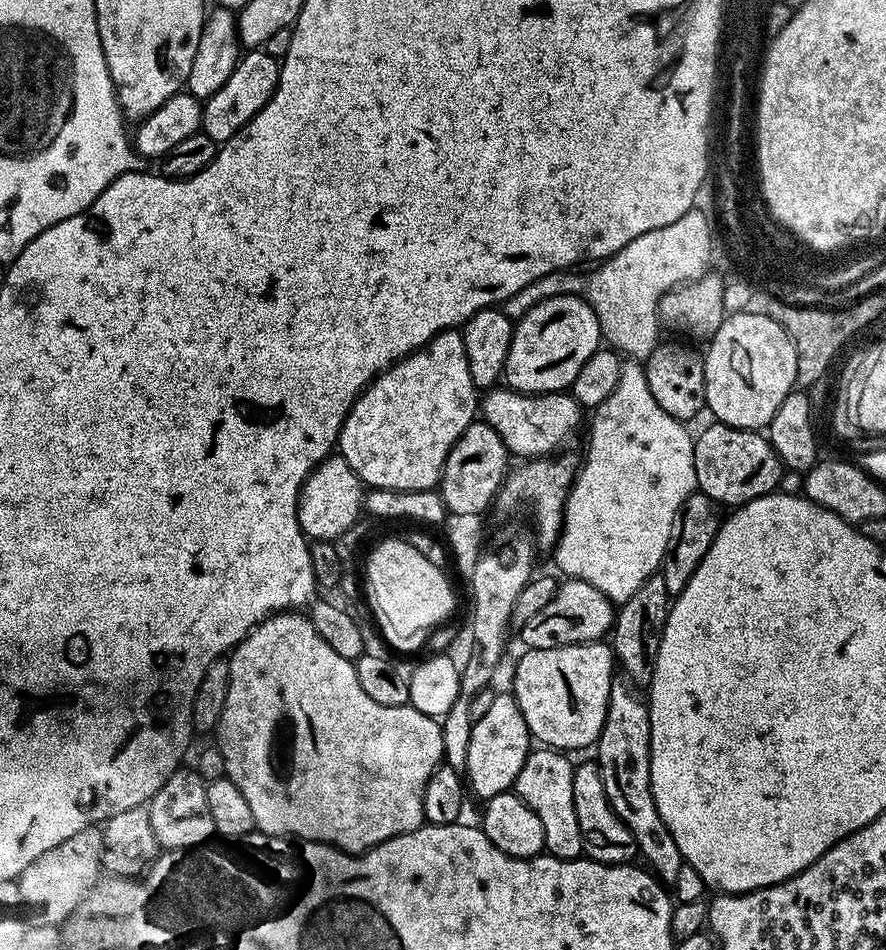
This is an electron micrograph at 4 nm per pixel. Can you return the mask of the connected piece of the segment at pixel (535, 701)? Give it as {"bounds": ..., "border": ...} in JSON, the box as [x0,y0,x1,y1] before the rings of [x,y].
{"bounds":[510,643,614,750],"border":[[[607,643],[529,648],[517,662],[510,687],[533,741],[557,750],[589,748],[600,738],[612,689],[614,653]]]}

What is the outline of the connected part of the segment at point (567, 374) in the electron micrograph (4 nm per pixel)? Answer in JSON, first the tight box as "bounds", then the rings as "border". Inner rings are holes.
{"bounds":[503,295,601,396],"border":[[[583,295],[551,296],[515,321],[504,363],[503,383],[515,392],[529,392],[531,396],[571,389],[578,370],[586,366],[586,358],[601,344],[600,323]]]}

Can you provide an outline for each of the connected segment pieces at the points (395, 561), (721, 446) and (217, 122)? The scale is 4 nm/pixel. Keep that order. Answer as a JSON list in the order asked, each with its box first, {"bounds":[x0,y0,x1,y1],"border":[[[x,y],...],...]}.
[{"bounds":[364,538,456,652],"border":[[[407,538],[400,540],[380,540],[368,552],[368,561],[364,564],[364,596],[368,599],[368,608],[384,635],[384,640],[400,652],[412,652],[428,640],[428,635],[456,608],[456,596],[452,593],[452,584],[448,581],[447,571],[434,566],[426,554],[414,550]]]},{"bounds":[694,422,785,506],"border":[[[712,422],[709,428],[701,430],[700,436],[698,432],[695,437],[694,474],[697,489],[722,506],[739,506],[777,491],[781,487],[780,475],[785,475],[785,472],[780,453],[763,431]]]},{"bounds":[202,50,281,145],"border":[[[262,50],[245,51],[236,62],[234,74],[226,78],[226,86],[222,86],[222,90],[218,90],[208,100],[203,101],[202,131],[216,145],[222,145],[230,138],[234,138],[234,134],[238,134],[238,130],[242,130],[242,126],[246,126],[246,122],[250,122],[250,118],[254,118],[254,114],[258,114],[258,110],[266,106],[266,102],[270,102],[278,86],[280,66],[281,61],[277,57],[266,54]]]}]

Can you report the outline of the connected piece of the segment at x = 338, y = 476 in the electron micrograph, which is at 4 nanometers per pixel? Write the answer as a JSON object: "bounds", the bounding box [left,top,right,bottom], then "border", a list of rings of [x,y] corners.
{"bounds":[298,454,365,541],"border":[[[330,454],[324,459],[324,463],[318,465],[315,470],[309,472],[306,482],[300,488],[298,498],[300,526],[305,529],[307,535],[312,538],[325,538],[328,541],[339,541],[339,536],[344,536],[356,524],[356,519],[362,516],[361,509],[364,506],[365,485],[360,483],[358,474],[350,470],[346,458],[339,454]]]}

